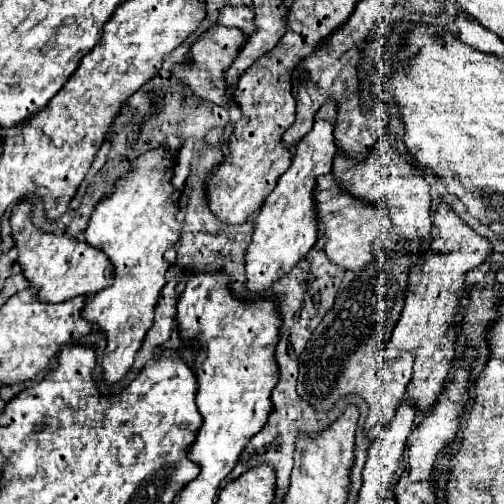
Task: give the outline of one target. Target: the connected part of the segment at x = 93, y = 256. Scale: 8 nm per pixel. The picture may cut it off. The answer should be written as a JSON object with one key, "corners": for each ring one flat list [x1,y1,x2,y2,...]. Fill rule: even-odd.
{"corners":[[22,200,12,214,12,232,18,246,18,264,24,266,28,282,40,288,38,298,44,302,64,302,74,296,96,294,114,282,114,266,106,254,88,242,66,234,42,232,32,224,32,202]]}

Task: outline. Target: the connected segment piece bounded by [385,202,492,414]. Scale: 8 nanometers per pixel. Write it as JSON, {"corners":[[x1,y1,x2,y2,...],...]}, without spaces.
{"corners":[[444,202,434,212,430,238,432,242,426,246,426,250,420,256,420,268,414,268,410,274,406,306,392,332,393,335,391,334,390,342,386,344,385,357,385,362,390,362,397,358,397,353,415,354,414,377,405,393,416,402,420,414,430,412,438,392,442,392,444,388,452,360,456,356,456,334,458,334,456,330,462,322,462,316,456,308,464,306,468,298,468,288,464,284,466,272,480,266,492,254,492,244,488,242,488,238,476,234]]}

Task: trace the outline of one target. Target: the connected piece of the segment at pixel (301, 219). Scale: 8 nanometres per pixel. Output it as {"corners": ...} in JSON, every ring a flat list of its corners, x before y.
{"corners":[[326,102,316,114,314,128,296,144,292,166,278,178,276,188,264,200,254,224,252,244,246,250,248,290,260,292,272,286,272,282,282,278,282,274,288,274,288,270,292,270,316,244,318,214,316,214,314,188,316,188,316,178,332,170,332,162,338,152,336,140,332,134,334,124,336,124,336,104]]}

